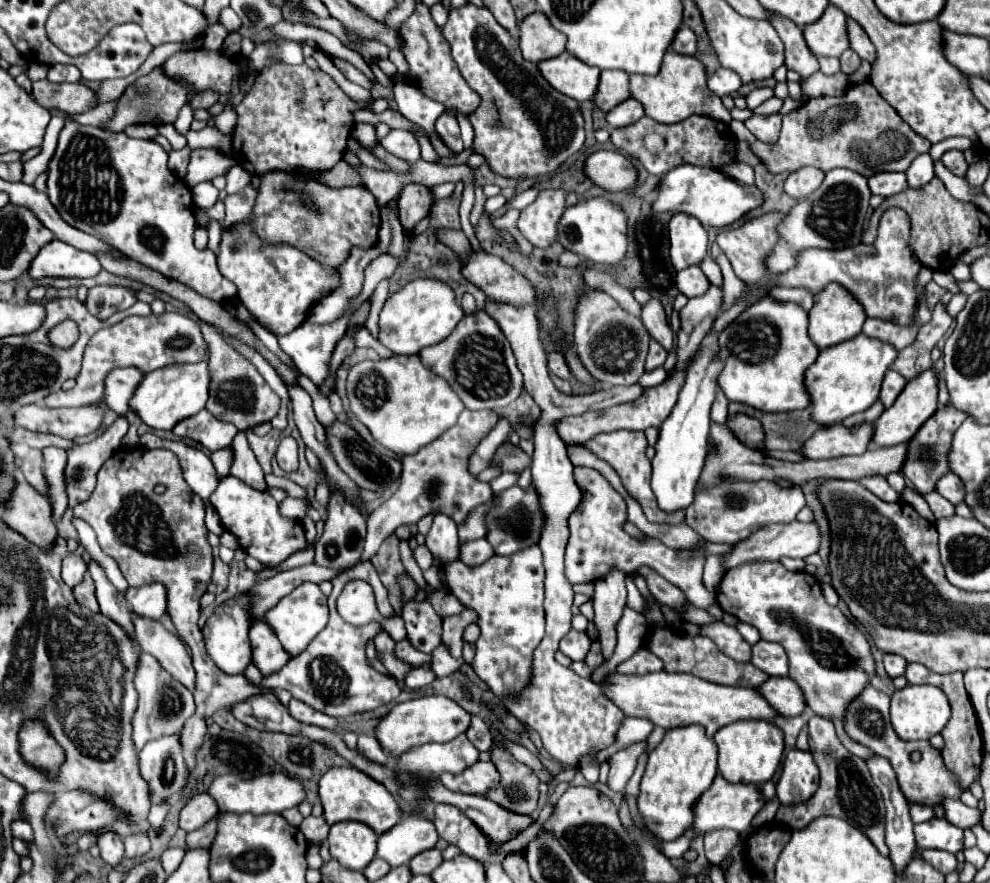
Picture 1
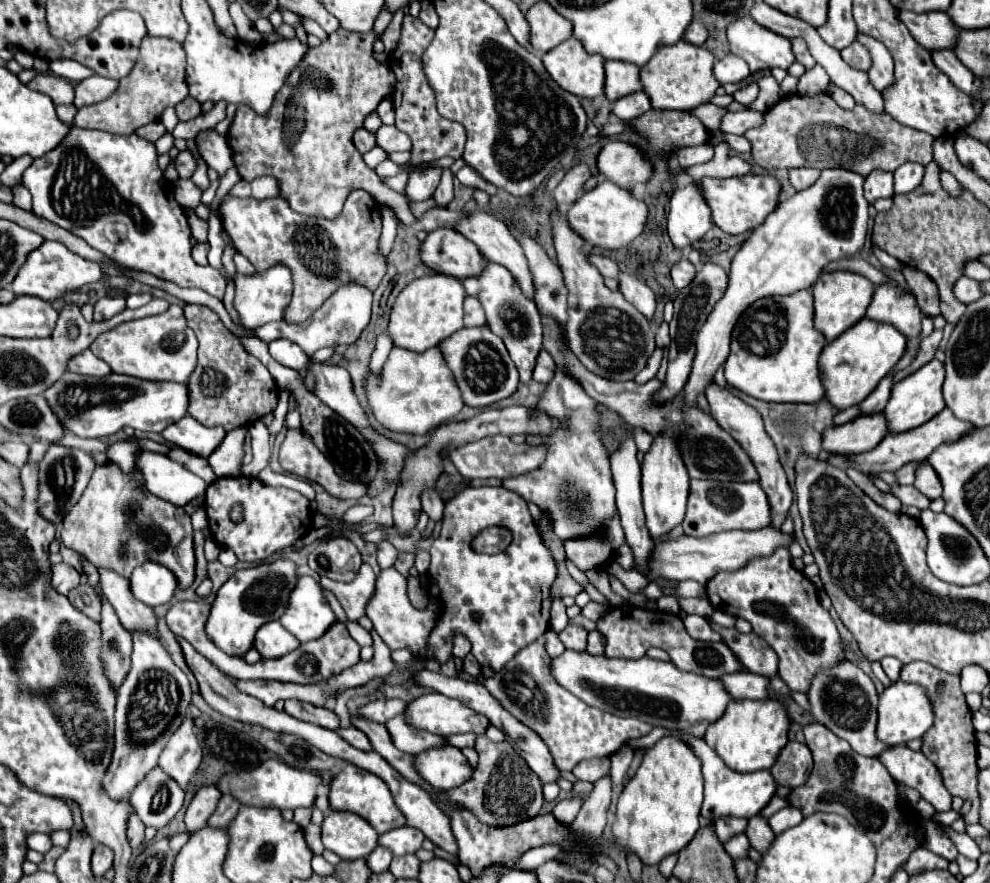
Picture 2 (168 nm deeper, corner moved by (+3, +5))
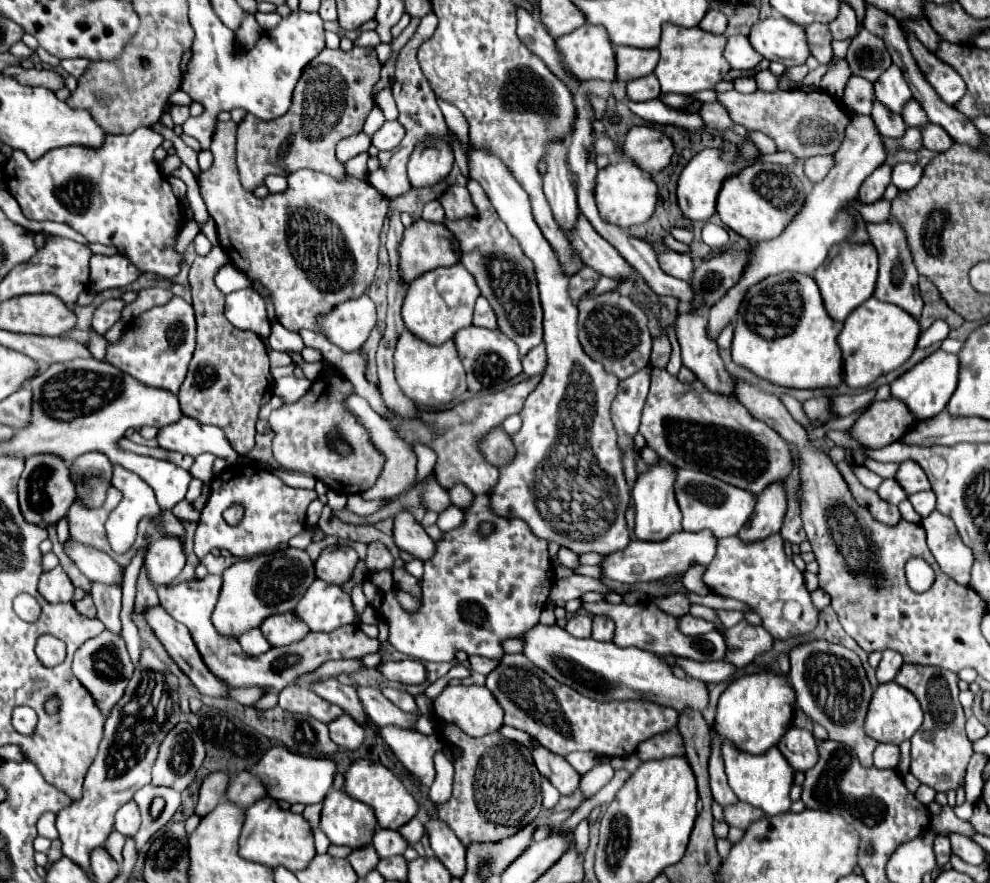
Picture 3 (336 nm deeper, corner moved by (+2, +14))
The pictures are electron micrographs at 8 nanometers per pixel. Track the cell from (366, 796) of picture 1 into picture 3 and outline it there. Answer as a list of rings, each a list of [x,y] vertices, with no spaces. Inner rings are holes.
[[[358,759],[358,761],[354,761],[350,765],[350,769],[346,771],[344,779],[346,779],[344,791],[350,797],[354,797],[354,799],[358,799],[358,801],[362,801],[366,805],[370,805],[374,809],[374,813],[376,813],[376,819],[378,819],[380,827],[398,829],[404,823],[408,823],[416,815],[416,811],[418,811],[418,803],[412,797],[412,793],[404,787],[404,783],[390,769],[386,769],[380,763]]]

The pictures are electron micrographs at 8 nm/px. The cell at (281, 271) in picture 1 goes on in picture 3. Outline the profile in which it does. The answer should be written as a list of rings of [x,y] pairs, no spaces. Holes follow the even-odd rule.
[[[240,289],[226,295],[226,319],[238,329],[250,329],[260,337],[270,335],[270,321],[266,317],[264,299],[252,289]]]

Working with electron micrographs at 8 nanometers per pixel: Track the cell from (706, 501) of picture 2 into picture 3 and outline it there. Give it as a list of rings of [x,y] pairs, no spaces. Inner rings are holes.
[[[678,469],[676,499],[684,515],[684,531],[694,533],[694,531],[710,529],[718,539],[736,535],[750,519],[756,507],[756,495],[744,489],[736,489],[734,485],[728,485],[726,481],[720,481],[702,471],[690,471],[690,469]]]

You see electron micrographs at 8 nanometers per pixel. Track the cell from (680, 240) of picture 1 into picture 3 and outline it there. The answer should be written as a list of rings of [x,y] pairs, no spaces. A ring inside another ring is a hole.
[[[746,139],[744,143],[740,143],[740,153],[742,153],[742,157],[734,165],[722,161],[720,155],[718,155],[718,149],[704,149],[698,155],[692,157],[692,161],[684,167],[684,171],[680,175],[680,181],[678,181],[678,189],[676,189],[678,207],[680,207],[680,211],[682,211],[682,215],[686,219],[690,219],[692,223],[696,223],[696,221],[708,221],[716,213],[716,197],[718,197],[722,181],[726,177],[730,177],[730,175],[736,175],[744,167],[748,167],[750,161],[752,161],[752,157],[758,155],[758,151],[756,151],[756,147],[754,147],[754,143],[750,139]]]

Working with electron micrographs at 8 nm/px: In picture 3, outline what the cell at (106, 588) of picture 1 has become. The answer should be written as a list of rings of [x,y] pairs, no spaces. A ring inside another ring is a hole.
[[[104,629],[98,637],[88,639],[76,651],[74,663],[72,663],[72,671],[80,679],[80,683],[92,693],[92,697],[96,699],[98,707],[102,709],[102,713],[108,715],[108,711],[116,705],[116,701],[120,701],[120,697],[122,697],[130,677],[132,677],[134,665],[132,665],[132,659],[128,655],[126,641],[122,639],[122,635],[120,633],[112,633],[110,629]]]

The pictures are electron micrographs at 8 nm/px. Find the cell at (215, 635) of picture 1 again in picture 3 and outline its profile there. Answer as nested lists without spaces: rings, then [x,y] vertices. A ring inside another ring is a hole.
[[[286,547],[248,561],[238,561],[222,573],[222,589],[212,613],[212,623],[218,633],[240,637],[242,633],[258,627],[270,615],[294,611],[314,577],[314,563],[302,549]]]

